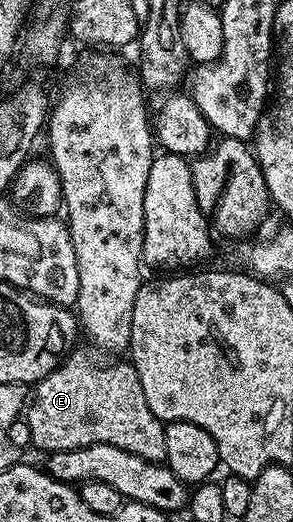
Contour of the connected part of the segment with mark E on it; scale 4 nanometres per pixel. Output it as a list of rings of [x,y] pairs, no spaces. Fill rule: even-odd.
[[[81,347],[75,348],[62,358],[62,362],[59,363],[51,373],[44,375],[44,379],[40,379],[33,386],[32,396],[29,398],[28,404],[24,410],[24,425],[26,421],[27,427],[30,428],[31,443],[38,449],[46,449],[45,452],[47,454],[59,453],[65,449],[79,449],[82,445],[112,443],[112,447],[124,447],[124,451],[132,451],[132,455],[140,455],[140,459],[165,462],[166,452],[164,451],[164,435],[166,434],[166,425],[160,419],[156,419],[156,415],[152,415],[152,407],[148,407],[148,399],[144,399],[144,387],[140,387],[140,375],[136,375],[136,371],[129,360],[106,359],[110,361],[97,361],[97,359],[93,357],[95,354],[93,352],[90,353],[85,353]]]

